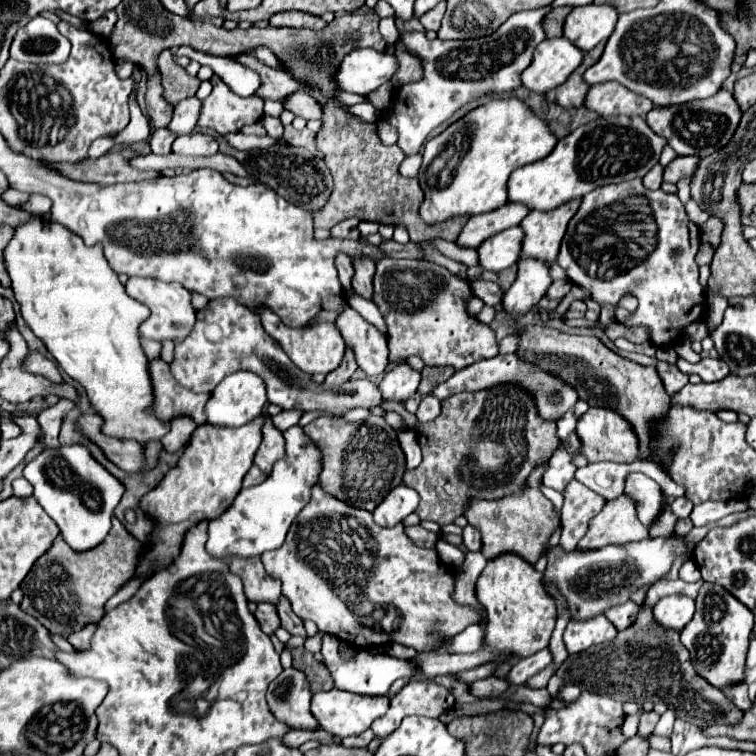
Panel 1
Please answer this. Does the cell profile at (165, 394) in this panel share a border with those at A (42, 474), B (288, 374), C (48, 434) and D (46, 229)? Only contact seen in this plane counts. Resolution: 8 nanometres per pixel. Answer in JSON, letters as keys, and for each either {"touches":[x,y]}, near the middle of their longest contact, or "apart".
{"A":"apart","B":{"touches":[184,386]},"C":"apart","D":{"touches":[153,396]}}

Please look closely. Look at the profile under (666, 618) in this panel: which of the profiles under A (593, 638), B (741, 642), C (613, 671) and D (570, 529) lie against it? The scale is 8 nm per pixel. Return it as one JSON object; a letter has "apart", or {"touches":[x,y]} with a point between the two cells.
{"A":"apart","B":{"touches":[692,618]},"C":{"touches":[661,624]},"D":"apart"}

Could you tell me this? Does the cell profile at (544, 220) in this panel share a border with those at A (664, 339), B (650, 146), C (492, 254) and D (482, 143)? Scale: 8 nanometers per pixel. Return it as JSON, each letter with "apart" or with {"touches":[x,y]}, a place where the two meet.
{"A":{"touches":[566,229]},"B":{"touches":[557,207]},"C":{"touches":[523,240]},"D":"apart"}

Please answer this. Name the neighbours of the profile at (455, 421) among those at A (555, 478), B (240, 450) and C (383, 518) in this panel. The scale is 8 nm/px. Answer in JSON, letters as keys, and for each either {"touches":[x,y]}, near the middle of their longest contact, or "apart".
{"A":{"touches":[551,454]},"B":"apart","C":{"touches":[417,494]}}

